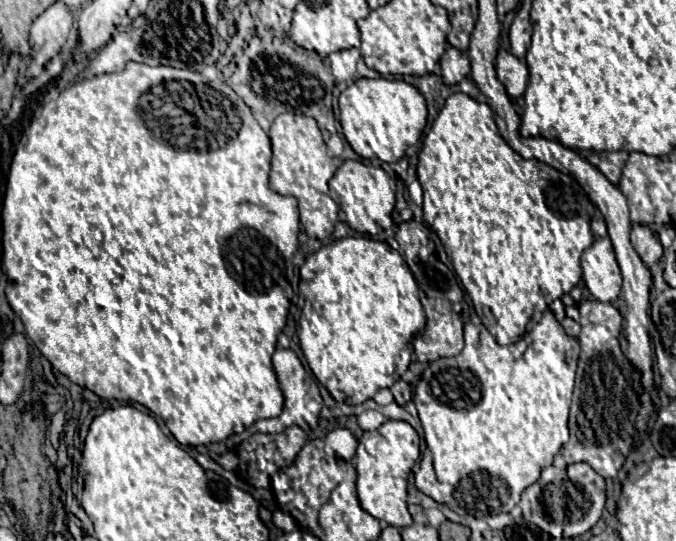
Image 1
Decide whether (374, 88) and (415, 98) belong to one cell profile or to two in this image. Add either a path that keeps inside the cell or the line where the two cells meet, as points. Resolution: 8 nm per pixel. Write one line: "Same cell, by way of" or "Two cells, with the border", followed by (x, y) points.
Same cell, by way of (404, 91)

